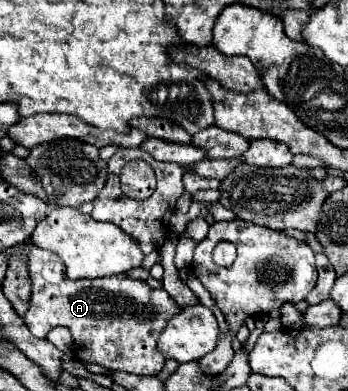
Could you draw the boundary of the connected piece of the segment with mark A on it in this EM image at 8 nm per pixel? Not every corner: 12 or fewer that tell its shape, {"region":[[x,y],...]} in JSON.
{"region":[[28,249],[23,320],[62,325],[110,371],[158,375],[158,337],[182,307],[122,275],[68,279]]}

